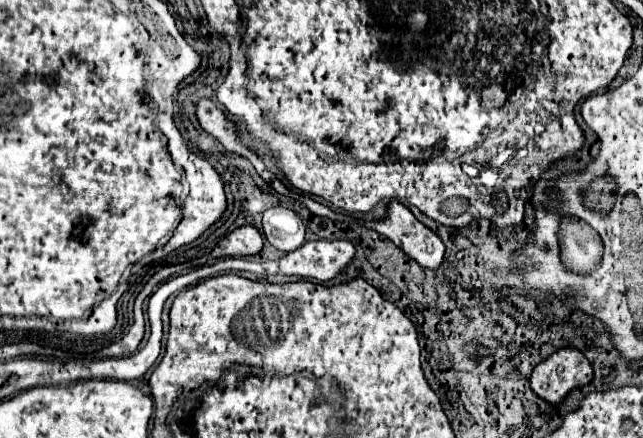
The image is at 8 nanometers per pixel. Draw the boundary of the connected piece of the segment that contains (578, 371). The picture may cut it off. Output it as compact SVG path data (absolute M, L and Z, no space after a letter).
M565 348L537 364L531 374L531 390L551 406L559 406L573 388L593 380L589 360L575 348Z

